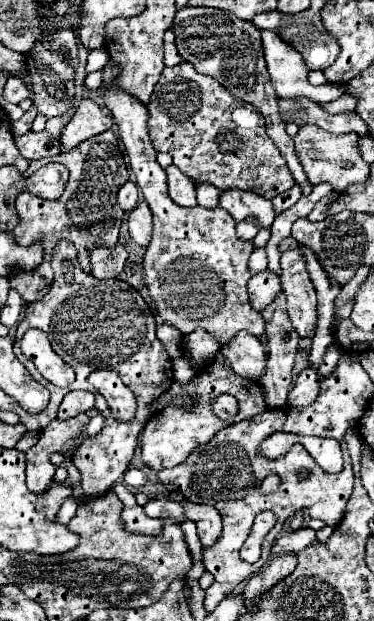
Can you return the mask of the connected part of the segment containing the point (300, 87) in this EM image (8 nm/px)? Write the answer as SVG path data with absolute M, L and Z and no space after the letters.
M263 30L263 50L265 50L265 60L267 60L267 68L269 68L269 76L271 76L271 84L277 92L277 98L281 100L295 100L295 98L309 98L313 102L331 102L335 98L339 98L343 94L343 86L335 86L335 84L325 84L325 86L313 86L307 80L309 70L305 68L303 56L291 48L287 42L283 42L277 34Z

